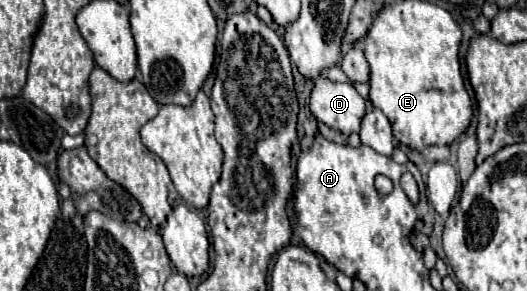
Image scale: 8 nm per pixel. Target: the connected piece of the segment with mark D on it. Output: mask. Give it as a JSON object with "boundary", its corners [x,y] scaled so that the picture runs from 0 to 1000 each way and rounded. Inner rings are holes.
{"boundary":[[[602,268],[590,344],[590,392],[651,460],[681,454],[685,405],[693,399],[693,344],[666,289],[628,282],[620,268]]]}

